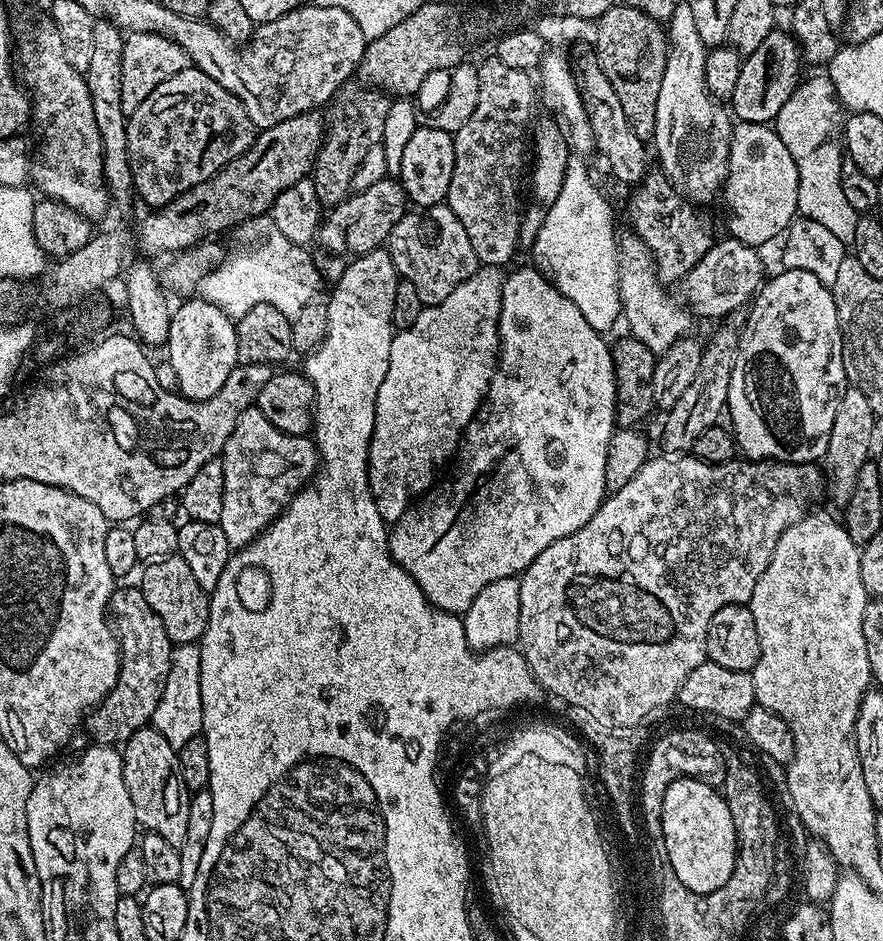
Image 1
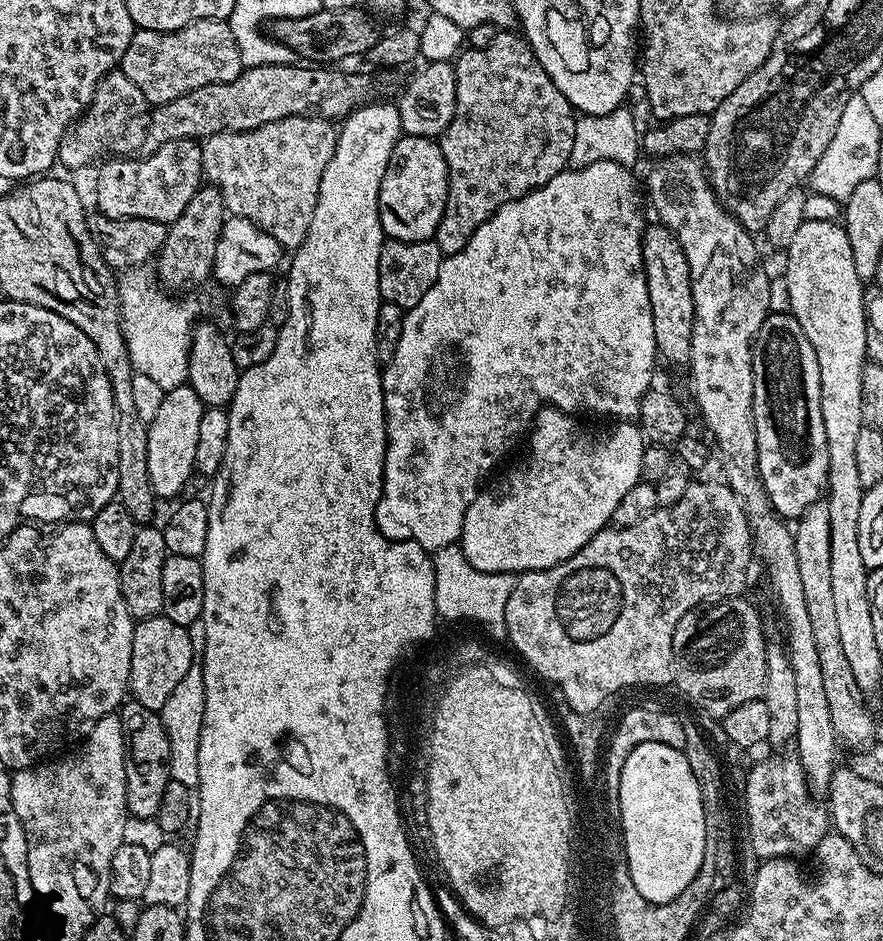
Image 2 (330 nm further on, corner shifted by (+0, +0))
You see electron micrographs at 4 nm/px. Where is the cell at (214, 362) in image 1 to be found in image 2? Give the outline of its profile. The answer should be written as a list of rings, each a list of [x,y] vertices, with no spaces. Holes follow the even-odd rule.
[[[187,382],[174,390],[164,393],[158,414],[147,421],[148,441],[146,442],[146,470],[150,470],[150,486],[161,500],[180,496],[183,484],[187,482],[196,467],[194,450],[198,446],[198,425],[206,405],[198,398]]]

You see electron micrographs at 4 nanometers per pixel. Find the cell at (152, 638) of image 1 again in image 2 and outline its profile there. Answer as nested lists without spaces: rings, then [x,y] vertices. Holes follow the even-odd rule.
[[[163,614],[139,621],[132,629],[132,657],[130,658],[130,678],[128,691],[131,699],[142,706],[159,712],[166,698],[177,688],[185,677],[192,658],[190,634],[178,622],[170,622]]]

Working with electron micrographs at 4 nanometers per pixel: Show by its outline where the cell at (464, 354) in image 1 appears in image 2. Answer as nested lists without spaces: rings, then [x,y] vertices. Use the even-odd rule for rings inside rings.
[[[613,160],[594,162],[585,168],[572,168],[571,170],[562,171],[554,178],[550,178],[550,182],[546,182],[543,188],[535,188],[530,194],[526,194],[522,198],[502,206],[489,220],[482,222],[482,226],[478,226],[478,230],[474,230],[474,234],[468,239],[462,251],[453,256],[444,256],[441,259],[438,278],[434,282],[434,286],[430,286],[430,290],[426,290],[426,294],[422,294],[422,302],[418,302],[418,306],[405,311],[402,339],[398,342],[398,350],[394,350],[394,358],[382,372],[384,378],[384,425],[388,431],[388,445],[384,455],[384,494],[382,504],[385,509],[388,507],[389,514],[408,531],[405,533],[411,539],[417,540],[425,550],[445,548],[459,541],[462,522],[466,518],[466,510],[470,506],[470,502],[474,502],[477,492],[481,491],[482,485],[485,483],[484,475],[511,450],[512,443],[520,435],[523,437],[531,429],[532,421],[535,420],[536,414],[541,408],[545,406],[561,408],[561,410],[569,414],[597,412],[600,416],[616,416],[612,418],[620,422],[632,422],[639,417],[642,398],[653,387],[652,375],[656,372],[658,353],[654,342],[654,318],[650,314],[650,294],[646,286],[646,274],[644,273],[644,262],[642,260],[642,238],[644,237],[646,219],[644,220],[643,214],[640,213],[640,196],[636,193],[636,180],[628,172],[631,171],[625,165]]]

